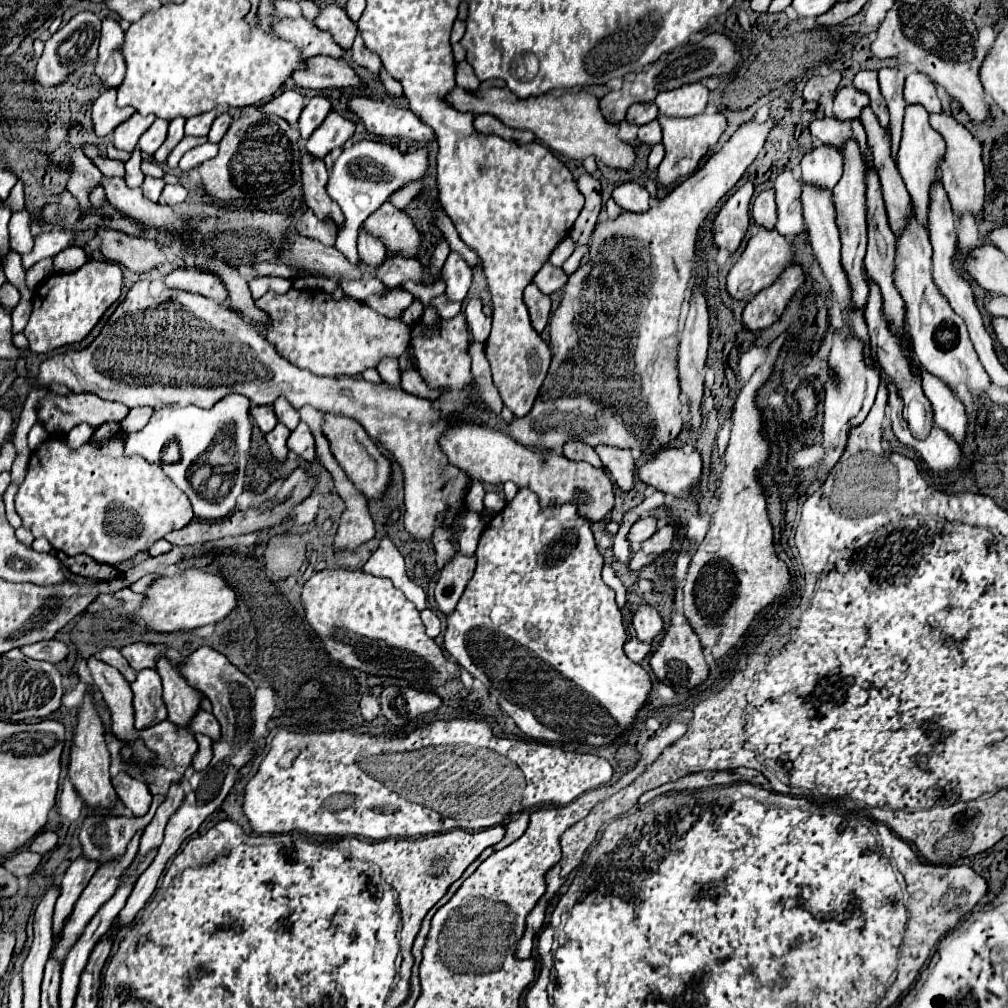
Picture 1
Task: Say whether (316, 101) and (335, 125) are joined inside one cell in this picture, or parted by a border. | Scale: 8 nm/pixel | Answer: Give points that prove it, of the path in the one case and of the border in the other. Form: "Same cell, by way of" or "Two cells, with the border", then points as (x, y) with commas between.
Two cells, with the border (303, 144), (321, 126), (325, 118), (330, 114), (330, 111), (332, 111)

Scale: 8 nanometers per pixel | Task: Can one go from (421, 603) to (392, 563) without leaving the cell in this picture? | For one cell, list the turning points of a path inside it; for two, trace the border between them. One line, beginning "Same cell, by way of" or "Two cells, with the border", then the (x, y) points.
Same cell, by way of (405, 582)

